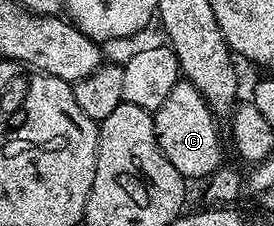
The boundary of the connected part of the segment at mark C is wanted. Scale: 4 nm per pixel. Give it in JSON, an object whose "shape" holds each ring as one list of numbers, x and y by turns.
{"shape":[[180,79,168,99,160,103,158,109,153,110,154,130,156,131,156,143,160,143,160,151,180,171,180,175,187,179,203,177,209,179,223,168,222,141,218,138,218,125,216,115,208,107,204,95,188,80]]}

